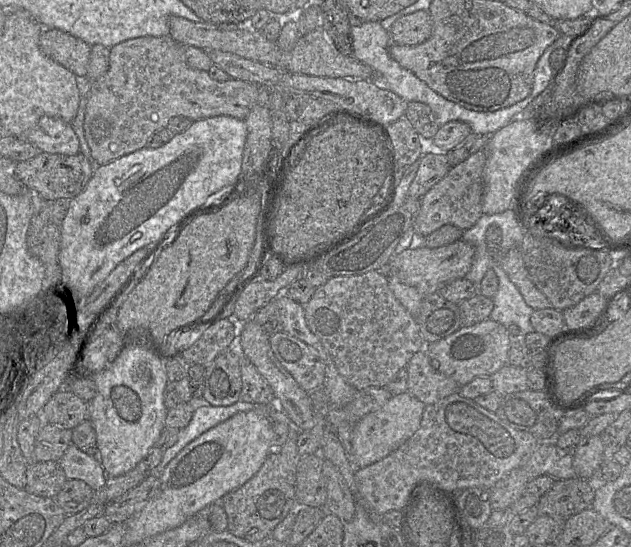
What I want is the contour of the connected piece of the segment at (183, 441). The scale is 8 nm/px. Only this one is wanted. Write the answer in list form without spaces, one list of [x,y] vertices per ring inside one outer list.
[[[239,400],[230,406],[203,406],[200,405],[193,412],[189,424],[182,430],[179,430],[177,442],[168,448],[162,457],[161,462],[156,466],[150,475],[159,478],[168,463],[191,441],[195,440],[204,432],[215,427],[216,425],[228,420],[230,417],[239,412],[254,410],[257,413],[265,413],[272,419],[275,414],[275,405],[264,405],[248,403]]]

